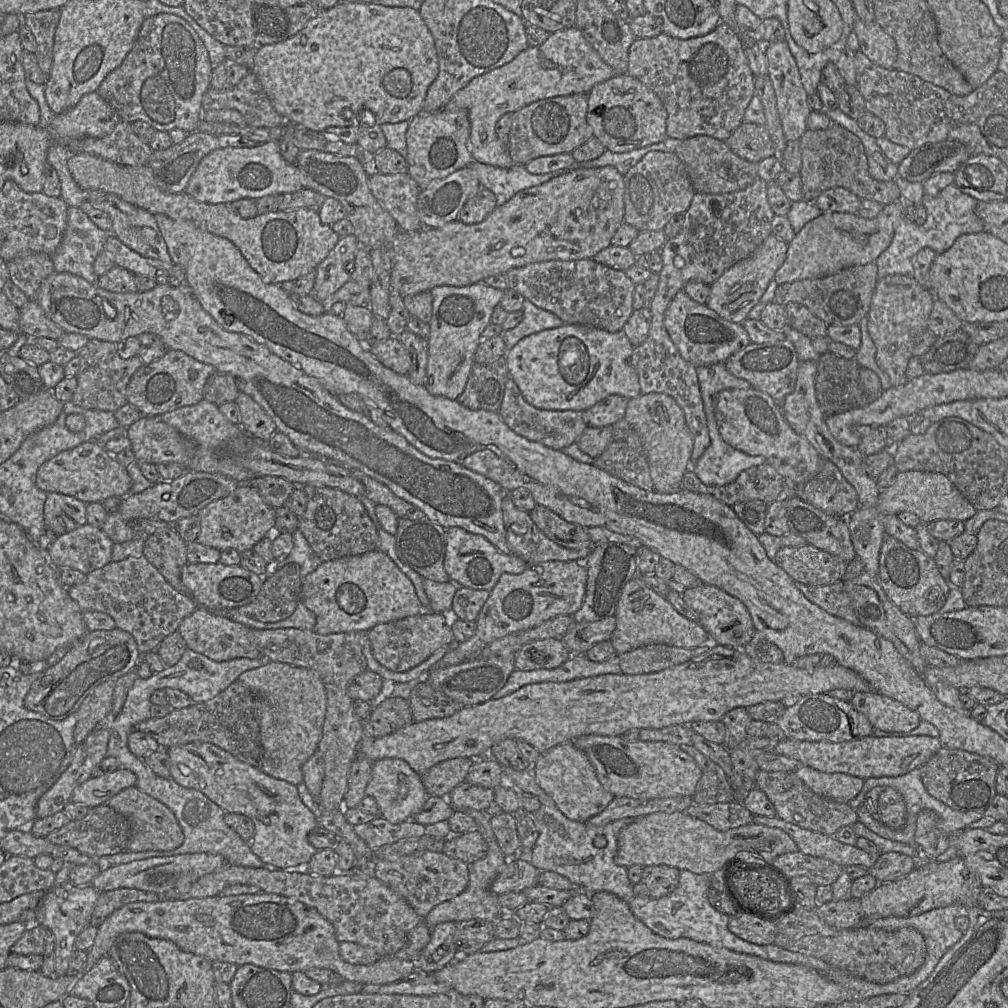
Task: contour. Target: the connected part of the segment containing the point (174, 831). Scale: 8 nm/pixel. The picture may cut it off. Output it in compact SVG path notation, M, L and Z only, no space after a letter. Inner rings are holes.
M136 786L122 790L105 804L122 814L130 824L131 836L124 851L173 850L184 842L184 833L174 813L163 803L141 792Z

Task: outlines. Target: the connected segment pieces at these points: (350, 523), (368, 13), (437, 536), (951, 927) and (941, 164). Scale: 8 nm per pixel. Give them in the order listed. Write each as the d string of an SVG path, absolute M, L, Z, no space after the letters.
M306 484L302 486L307 496L307 505L304 513L299 518L299 529L304 534L313 551L323 562L342 557L360 555L379 547L379 534L376 525L370 518L362 501L340 489Z
M376 1L371 3L338 2L331 8L321 10L315 18L311 19L294 36L278 43L264 45L257 49L254 57L253 70L250 72L254 72L258 77L273 107L285 121L296 126L303 126L324 133L328 127L332 126L360 126L357 120L362 112L364 112L363 110L369 110L375 115L378 126L384 123L397 123L403 120L410 120L419 113L422 113L428 88L438 76L439 63L434 38L418 10L411 7L383 6Z
M427 517L418 520L399 518L395 537L399 558L424 579L451 580L444 568L447 547L444 527Z
M953 904L947 907L939 907L919 915L910 917L882 917L882 918L864 918L858 926L869 927L869 928L881 928L888 931L898 930L904 927L912 927L918 930L925 941L927 955L923 965L916 970L914 973L900 977L892 982L886 984L871 983L871 993L889 991L906 991L913 989L920 982L924 982L933 972L941 958L945 953L953 947L960 939L962 939L964 932L957 928L956 918L959 916L968 915L968 911L965 906L961 904Z
M957 140L927 143L911 150L897 165L898 175L909 182L923 182L935 173L954 173L972 156Z

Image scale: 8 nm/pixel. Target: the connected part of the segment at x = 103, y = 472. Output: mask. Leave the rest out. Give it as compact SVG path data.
M96 441L82 443L44 462L37 471L36 485L46 492L73 496L84 503L102 502L109 497L123 497L132 486L127 469Z

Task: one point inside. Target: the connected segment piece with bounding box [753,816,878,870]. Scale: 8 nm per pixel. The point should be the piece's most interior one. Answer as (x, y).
(815, 844)

